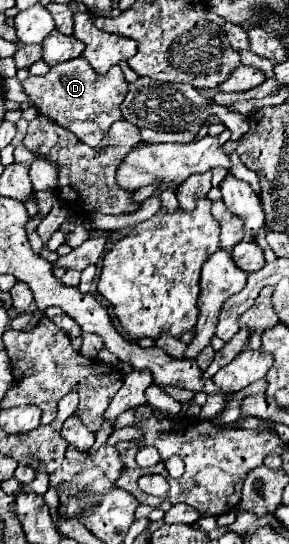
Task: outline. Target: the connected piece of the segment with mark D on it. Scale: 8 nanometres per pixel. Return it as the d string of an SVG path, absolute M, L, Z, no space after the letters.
M84 58L56 64L44 76L30 74L26 80L22 80L22 90L40 114L52 118L58 126L70 130L80 142L92 148L96 148L110 126L122 118L120 104L126 96L126 88L128 82L124 80L120 66L112 66L108 74L98 74Z

